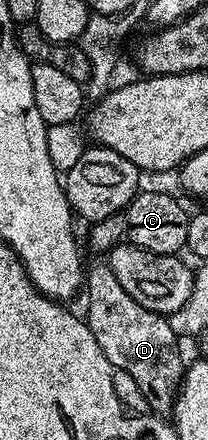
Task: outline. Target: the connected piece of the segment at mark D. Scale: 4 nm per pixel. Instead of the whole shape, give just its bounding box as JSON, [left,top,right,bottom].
[84,259,186,414]

